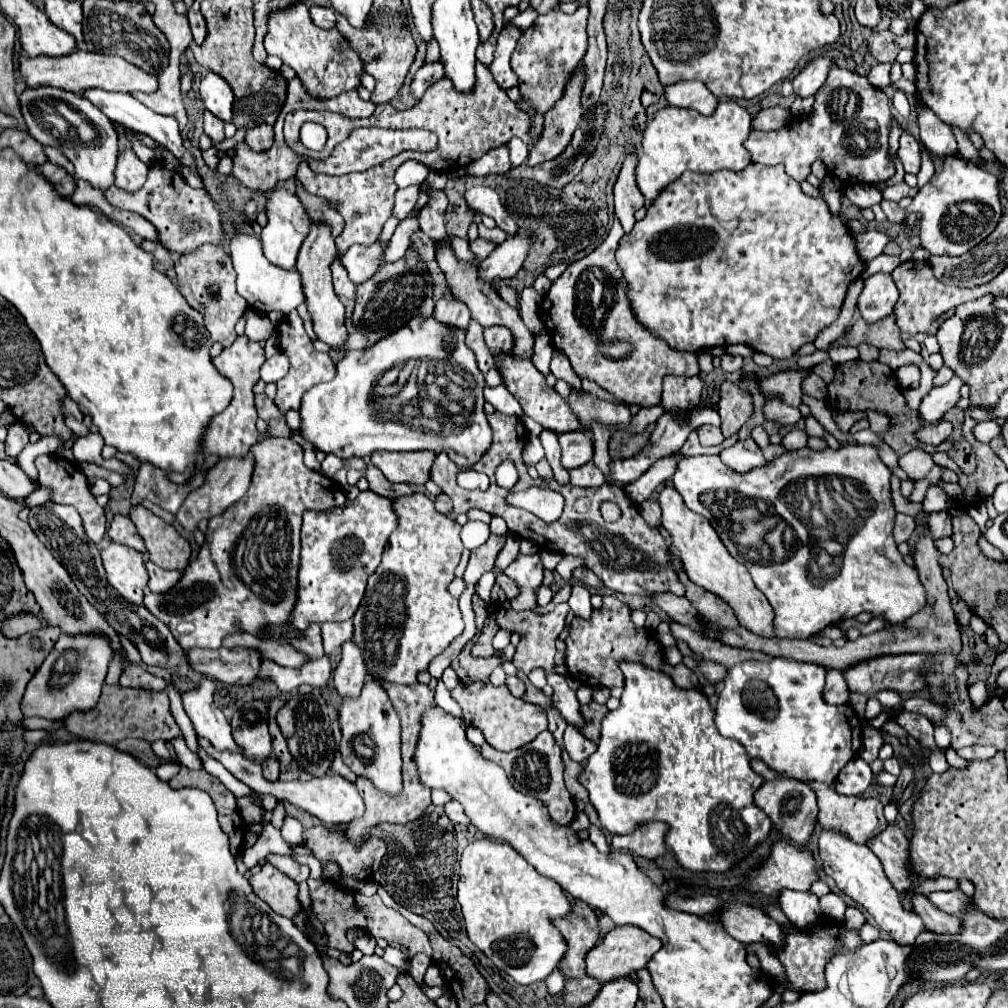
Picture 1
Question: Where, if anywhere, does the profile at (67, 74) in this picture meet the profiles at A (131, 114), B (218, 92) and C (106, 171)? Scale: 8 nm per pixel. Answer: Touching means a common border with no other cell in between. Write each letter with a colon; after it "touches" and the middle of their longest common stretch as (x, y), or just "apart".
A: touches (105, 91)
B: apart
C: touches (61, 88)

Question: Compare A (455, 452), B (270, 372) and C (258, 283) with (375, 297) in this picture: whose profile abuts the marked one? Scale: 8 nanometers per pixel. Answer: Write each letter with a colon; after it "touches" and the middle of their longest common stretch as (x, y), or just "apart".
A: touches (400, 326)
B: apart
C: apart

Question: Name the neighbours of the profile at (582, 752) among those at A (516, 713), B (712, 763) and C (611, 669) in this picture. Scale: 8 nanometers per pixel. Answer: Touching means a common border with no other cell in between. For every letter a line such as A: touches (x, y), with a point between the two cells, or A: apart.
A: apart
B: touches (593, 752)
C: apart

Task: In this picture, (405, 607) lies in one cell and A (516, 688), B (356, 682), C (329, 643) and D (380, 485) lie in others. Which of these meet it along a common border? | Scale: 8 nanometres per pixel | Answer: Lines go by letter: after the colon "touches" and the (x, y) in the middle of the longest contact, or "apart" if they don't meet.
A: apart
B: touches (363, 656)
C: touches (353, 628)
D: touches (402, 495)

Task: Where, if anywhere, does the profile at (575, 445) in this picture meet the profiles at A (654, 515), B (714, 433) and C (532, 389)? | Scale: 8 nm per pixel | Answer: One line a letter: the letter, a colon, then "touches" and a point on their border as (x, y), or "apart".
A: apart
B: apart
C: touches (570, 431)

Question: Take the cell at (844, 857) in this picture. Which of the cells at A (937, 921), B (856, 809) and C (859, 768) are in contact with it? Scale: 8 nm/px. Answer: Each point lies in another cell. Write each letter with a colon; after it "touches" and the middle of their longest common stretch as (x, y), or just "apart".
A: touches (919, 916)
B: touches (845, 835)
C: apart

